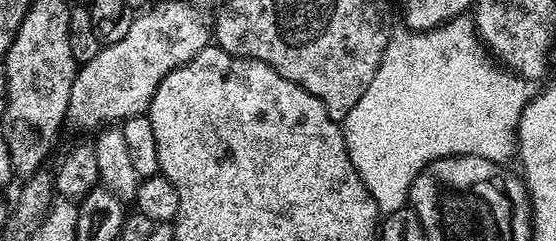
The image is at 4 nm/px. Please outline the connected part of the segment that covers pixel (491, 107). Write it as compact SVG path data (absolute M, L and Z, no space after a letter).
M472 16L455 17L435 29L404 32L390 36L375 79L371 79L363 99L351 107L343 122L351 163L382 214L406 208L415 175L433 161L469 153L498 163L509 163L512 157L514 160L518 152L517 124L535 96L535 89L526 78L518 77L490 56L477 35Z

